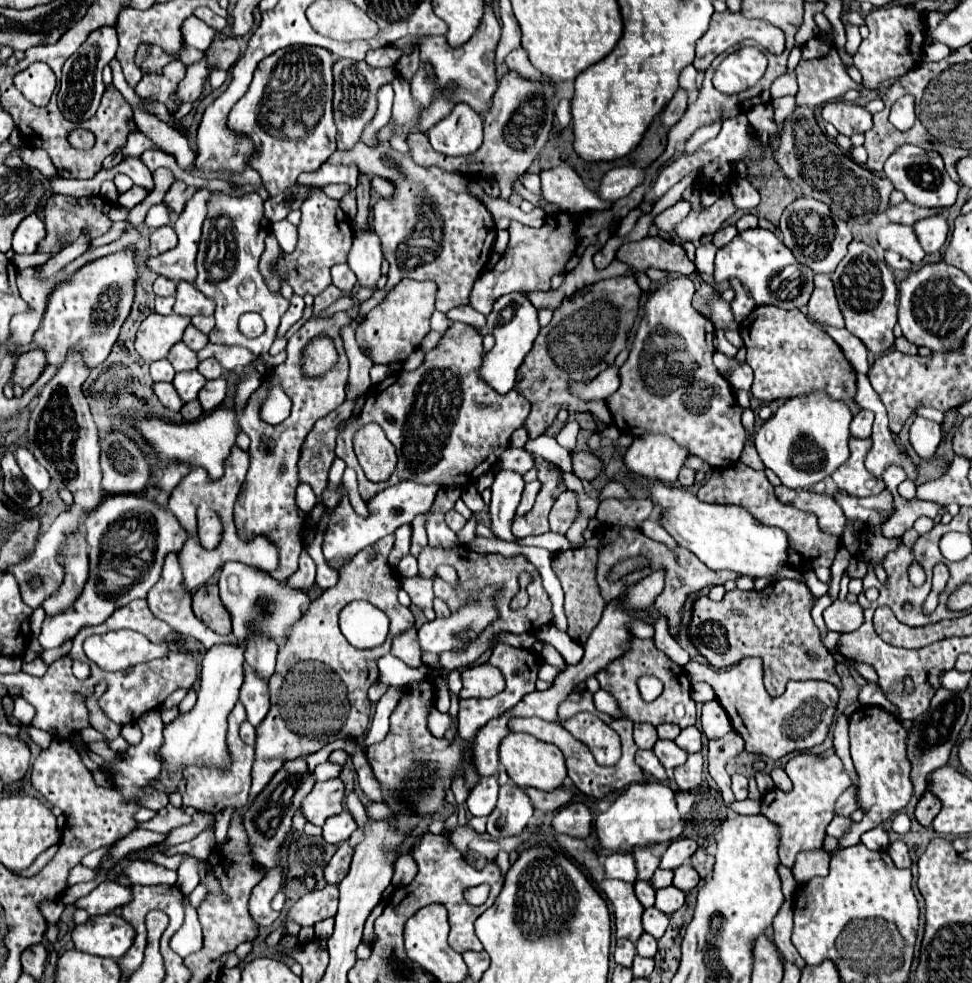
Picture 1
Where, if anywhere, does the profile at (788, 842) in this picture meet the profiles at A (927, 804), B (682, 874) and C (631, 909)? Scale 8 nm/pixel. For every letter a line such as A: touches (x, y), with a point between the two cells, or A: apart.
A: apart
B: apart
C: apart

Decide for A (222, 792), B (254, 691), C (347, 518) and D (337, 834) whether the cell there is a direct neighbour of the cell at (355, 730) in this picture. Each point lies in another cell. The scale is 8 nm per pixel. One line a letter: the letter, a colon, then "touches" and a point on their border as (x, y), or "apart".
A: touches (251, 772)
B: touches (269, 704)
C: touches (370, 545)
D: apart

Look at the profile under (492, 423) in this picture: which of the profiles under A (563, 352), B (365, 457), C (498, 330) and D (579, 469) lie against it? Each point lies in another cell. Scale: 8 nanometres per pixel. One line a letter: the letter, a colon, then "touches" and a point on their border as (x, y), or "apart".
A: touches (526, 400)
B: touches (391, 445)
C: touches (488, 383)
D: apart

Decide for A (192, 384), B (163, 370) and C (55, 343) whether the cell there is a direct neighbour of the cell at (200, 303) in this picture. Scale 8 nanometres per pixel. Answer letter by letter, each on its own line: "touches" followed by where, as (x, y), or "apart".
A: apart
B: apart
C: apart

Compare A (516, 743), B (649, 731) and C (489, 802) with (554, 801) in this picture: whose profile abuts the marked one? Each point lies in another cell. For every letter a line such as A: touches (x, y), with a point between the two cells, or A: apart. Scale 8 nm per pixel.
A: touches (543, 790)
B: apart
C: apart

